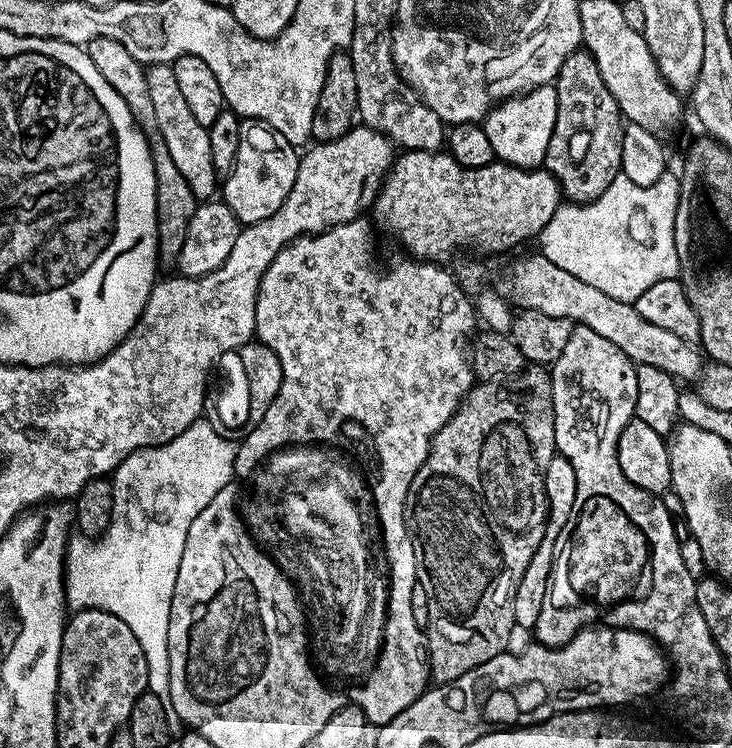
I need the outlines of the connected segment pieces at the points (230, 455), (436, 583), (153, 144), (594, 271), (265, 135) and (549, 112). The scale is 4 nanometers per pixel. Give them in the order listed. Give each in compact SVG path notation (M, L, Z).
M204 418L195 420L189 428L182 430L182 434L178 434L170 442L157 444L155 448L140 448L136 452L130 453L118 465L110 480L113 488L113 516L110 518L108 530L96 539L81 534L73 535L69 539L66 553L64 594L67 607L72 610L79 610L81 608L106 610L110 614L122 618L122 622L126 622L126 626L130 626L130 630L134 630L134 638L138 638L138 642L142 642L142 650L146 654L146 662L148 663L148 691L154 694L154 698L159 698L162 702L162 707L169 713L172 712L172 703L170 702L170 646L168 645L170 602L174 598L174 582L178 582L178 566L182 566L182 550L186 546L186 534L190 530L194 518L198 518L200 511L206 506L210 506L210 502L218 494L218 490L229 487L234 480L234 462L236 461L237 445L235 443L231 444L226 438L228 436L215 423L212 423L213 425L207 424L206 420Z
M544 366L525 367L519 376L512 377L503 386L493 387L488 382L477 383L456 408L456 413L449 418L446 426L442 426L442 430L438 430L438 434L432 437L432 445L426 462L422 462L418 474L414 474L410 482L406 523L414 542L416 578L426 588L429 600L429 624L426 635L428 637L428 675L433 685L448 684L452 680L462 678L462 674L482 666L482 662L490 662L490 658L502 654L511 645L508 643L511 642L512 632L514 633L516 628L514 618L516 591L526 574L526 566L530 566L542 542L544 524L548 521L548 499L544 479L546 466L550 466L550 458L554 455L557 455L557 451L554 438L554 410L552 409L552 377L549 369Z
M94 38L86 45L90 62L94 62L98 74L118 90L118 98L130 106L130 114L136 120L136 126L144 133L148 146L152 150L152 165L156 175L156 251L161 265L175 265L182 254L182 242L186 242L186 230L190 230L190 218L194 218L197 199L186 186L186 178L178 174L178 166L174 166L174 158L170 158L170 150L166 150L166 142L162 142L162 134L158 130L158 118L154 118L154 106L150 99L150 89L146 87L146 68L122 46L122 42L114 42L114 38Z
M665 170L656 182L650 186L638 186L634 182L630 182L630 178L626 178L622 174L617 174L614 182L610 182L610 186L606 186L606 190L602 190L602 194L593 200L585 200L583 202L564 202L559 208L554 210L554 218L550 218L550 222L546 222L546 226L540 231L538 237L539 255L544 256L550 262L554 262L560 269L566 270L567 273L574 274L575 277L582 279L587 285L594 286L595 289L602 290L612 298L618 299L620 302L633 304L638 297L646 292L650 286L654 286L654 282L662 282L663 280L675 280L680 274L680 263L678 262L678 254L674 246L674 214L678 208L678 194L680 193L680 177L675 171Z
M241 123L238 158L234 162L232 173L222 184L223 203L230 206L241 225L247 226L262 222L262 218L270 218L270 214L274 214L274 210L278 210L282 202L286 202L286 194L290 194L294 178L298 178L300 157L297 145L282 138L282 134L274 131L269 124Z
M555 83L543 84L510 100L500 101L482 121L486 138L490 138L490 146L494 146L496 160L519 168L541 167L546 158L546 146L550 146L550 134L554 134L557 114Z

